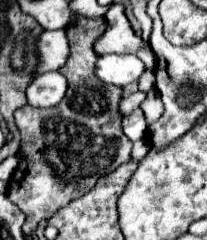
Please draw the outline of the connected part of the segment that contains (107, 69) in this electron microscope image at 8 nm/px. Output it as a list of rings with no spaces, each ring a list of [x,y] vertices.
[[[102,55],[96,63],[96,75],[108,85],[136,83],[142,73],[144,63],[136,55]]]

